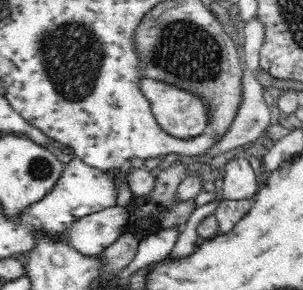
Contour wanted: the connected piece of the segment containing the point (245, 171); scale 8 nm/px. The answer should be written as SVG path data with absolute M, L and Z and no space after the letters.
M244 154L229 160L222 176L223 189L219 198L225 200L243 200L254 198L258 191L257 179L252 165Z

